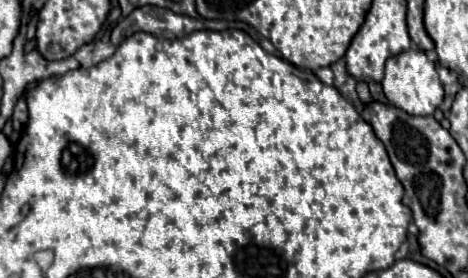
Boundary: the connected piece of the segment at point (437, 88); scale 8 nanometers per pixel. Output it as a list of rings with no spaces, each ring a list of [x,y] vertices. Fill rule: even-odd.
[[[408,49],[402,51],[386,61],[386,73],[382,79],[382,89],[386,99],[400,107],[402,111],[410,115],[432,115],[434,109],[442,103],[444,99],[444,87],[438,79],[436,65],[428,61],[426,53],[422,49]]]

